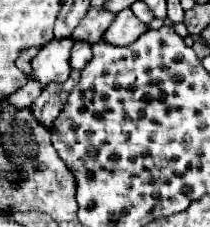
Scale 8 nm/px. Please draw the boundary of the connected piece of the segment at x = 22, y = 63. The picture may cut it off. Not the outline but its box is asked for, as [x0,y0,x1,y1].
[16,47,38,73]

